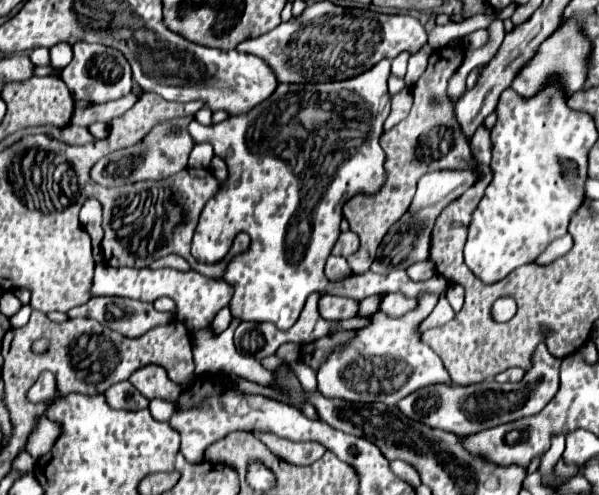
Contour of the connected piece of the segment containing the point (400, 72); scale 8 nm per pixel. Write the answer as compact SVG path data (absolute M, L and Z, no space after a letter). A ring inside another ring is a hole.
M402 52L392 60L391 73L397 77L404 77L407 71L407 64L410 54Z

